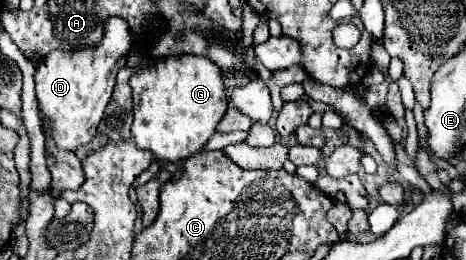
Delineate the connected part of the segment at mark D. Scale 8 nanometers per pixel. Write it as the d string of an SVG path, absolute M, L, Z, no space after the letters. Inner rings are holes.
M114 16L106 20L104 36L98 46L72 52L54 50L44 58L44 62L38 64L34 80L38 110L44 116L42 130L48 140L54 140L56 148L74 152L80 146L92 142L104 108L110 102L116 74L126 64L130 48L132 42L128 24L122 18Z

